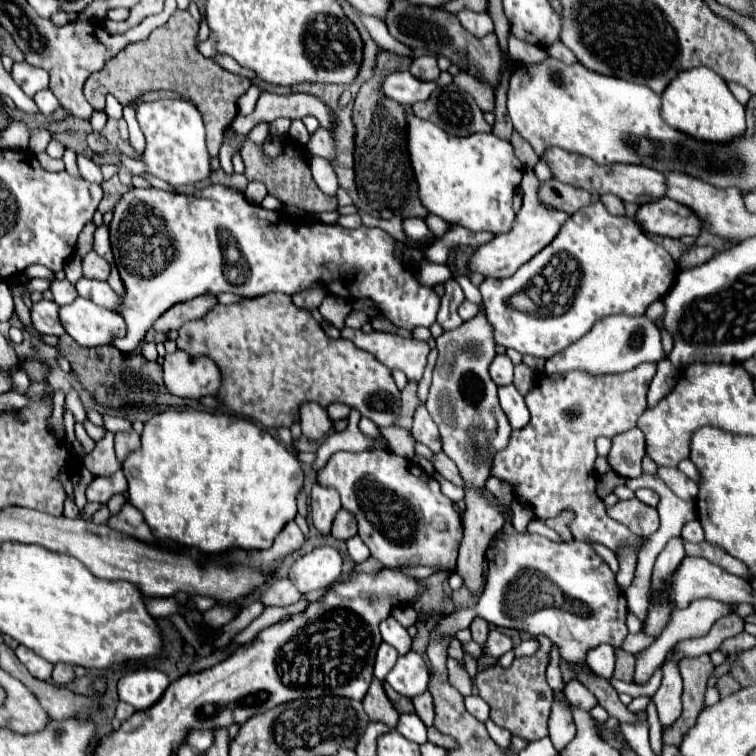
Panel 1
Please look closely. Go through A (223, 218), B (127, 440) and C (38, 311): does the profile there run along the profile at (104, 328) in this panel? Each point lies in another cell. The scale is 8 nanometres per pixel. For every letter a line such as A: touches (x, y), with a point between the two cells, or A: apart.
A: touches (124, 327)
B: apart
C: touches (61, 322)

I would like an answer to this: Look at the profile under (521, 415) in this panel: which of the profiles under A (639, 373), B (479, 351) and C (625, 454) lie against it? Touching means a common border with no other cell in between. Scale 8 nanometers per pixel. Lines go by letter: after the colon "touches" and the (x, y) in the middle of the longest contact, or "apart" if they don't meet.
A: touches (529, 415)
B: touches (503, 409)
C: apart

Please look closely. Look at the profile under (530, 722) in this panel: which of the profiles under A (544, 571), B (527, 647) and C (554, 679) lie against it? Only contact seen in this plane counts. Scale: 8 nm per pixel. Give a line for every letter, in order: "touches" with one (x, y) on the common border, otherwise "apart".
A: touches (546, 636)
B: touches (534, 653)
C: touches (546, 669)

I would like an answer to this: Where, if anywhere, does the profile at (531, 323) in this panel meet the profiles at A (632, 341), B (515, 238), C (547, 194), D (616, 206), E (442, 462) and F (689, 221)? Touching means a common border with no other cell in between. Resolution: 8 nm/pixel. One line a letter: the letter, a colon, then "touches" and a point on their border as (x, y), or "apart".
A: touches (591, 328)
B: touches (533, 256)
C: touches (582, 207)
D: touches (607, 209)
E: apart
F: touches (643, 230)

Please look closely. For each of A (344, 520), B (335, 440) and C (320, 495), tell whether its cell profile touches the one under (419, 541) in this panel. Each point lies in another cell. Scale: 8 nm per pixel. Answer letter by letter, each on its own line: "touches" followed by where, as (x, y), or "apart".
A: touches (354, 516)
B: touches (341, 451)
C: touches (333, 489)

